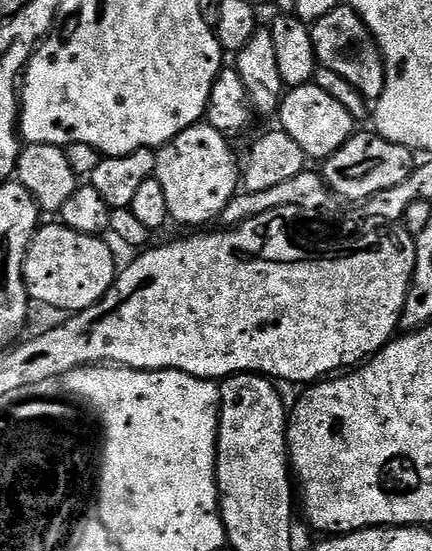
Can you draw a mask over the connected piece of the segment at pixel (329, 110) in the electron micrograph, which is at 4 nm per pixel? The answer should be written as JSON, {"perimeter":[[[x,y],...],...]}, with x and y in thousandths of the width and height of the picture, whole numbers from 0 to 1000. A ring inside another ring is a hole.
{"perimeter":[[[727,152],[671,158],[646,192],[641,220],[662,243],[688,254],[688,269],[697,269],[697,276],[706,276],[720,290],[752,290],[771,283],[771,276],[796,265],[826,236],[826,216],[808,211],[806,200],[771,181],[762,167],[743,167],[743,160]]]}

